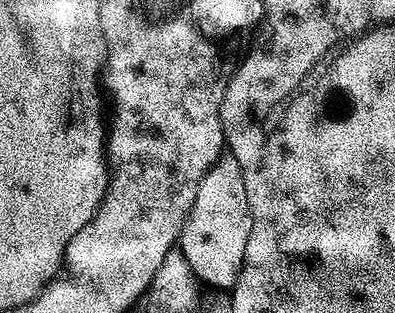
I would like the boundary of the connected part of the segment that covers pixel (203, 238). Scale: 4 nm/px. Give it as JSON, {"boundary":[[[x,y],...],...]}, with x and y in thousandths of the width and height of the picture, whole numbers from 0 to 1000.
{"boundary":[[[567,495],[549,508],[549,521],[539,521],[539,534],[529,534],[519,572],[509,572],[509,597],[499,597],[499,636],[489,636],[489,661],[463,716],[448,792],[504,901],[524,917],[537,911],[544,923],[582,930],[595,920],[595,895],[603,891],[615,850],[620,776],[630,776],[633,722],[635,677],[630,636],[620,623],[620,572],[610,572],[610,534],[600,508]]]}

